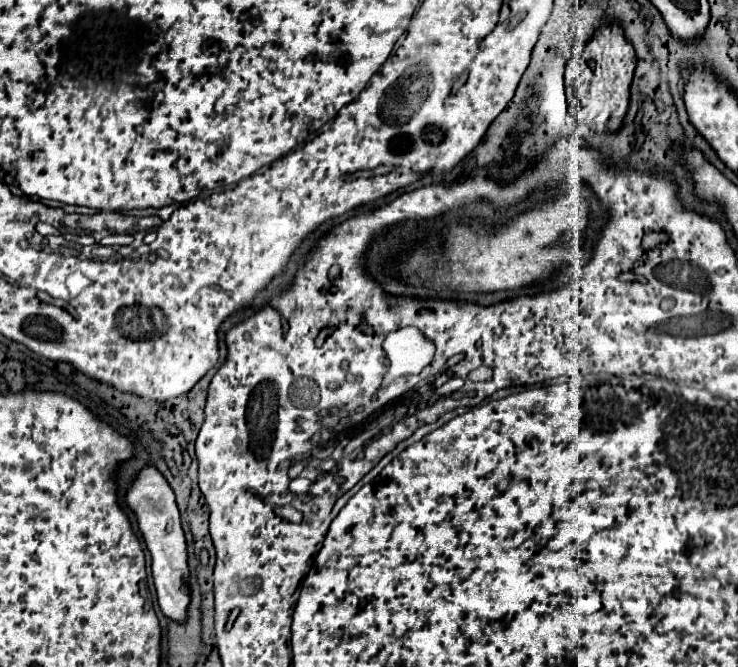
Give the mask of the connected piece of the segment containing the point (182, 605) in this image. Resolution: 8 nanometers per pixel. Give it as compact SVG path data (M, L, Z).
M149 465L137 475L137 479L131 485L131 489L127 491L125 499L127 499L127 505L133 509L133 513L137 515L139 529L141 529L141 533L145 537L145 545L151 553L151 569L153 569L153 581L155 581L155 589L157 589L159 607L167 619L171 619L171 615L175 615L175 619L171 619L171 621L185 623L187 607L191 601L191 595L187 591L189 567L187 567L187 543L185 543L185 535L181 529L175 495L171 491L169 483L165 481L165 477L153 465Z

